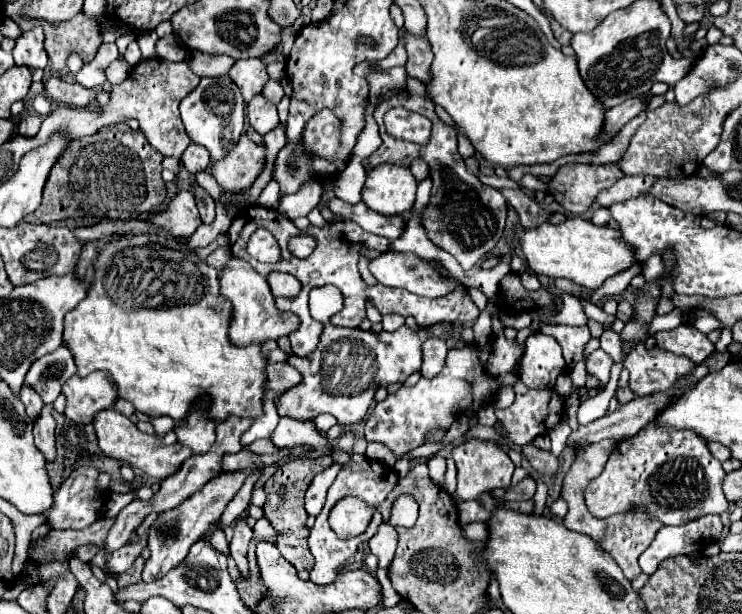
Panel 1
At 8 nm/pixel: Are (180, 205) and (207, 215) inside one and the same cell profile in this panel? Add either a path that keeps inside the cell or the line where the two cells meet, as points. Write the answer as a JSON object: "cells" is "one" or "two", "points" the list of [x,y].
{"cells":"two","points":[[190,189],[193,191],[193,196],[195,197],[196,205],[199,214],[201,215],[201,220],[204,223]]}

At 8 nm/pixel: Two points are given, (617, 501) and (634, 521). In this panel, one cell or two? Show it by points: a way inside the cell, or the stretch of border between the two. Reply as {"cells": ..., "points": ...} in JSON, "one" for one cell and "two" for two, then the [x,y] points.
{"cells":"two","points":[[605,517],[625,515],[638,507],[643,507],[646,515],[649,515],[650,519],[654,519]]}

